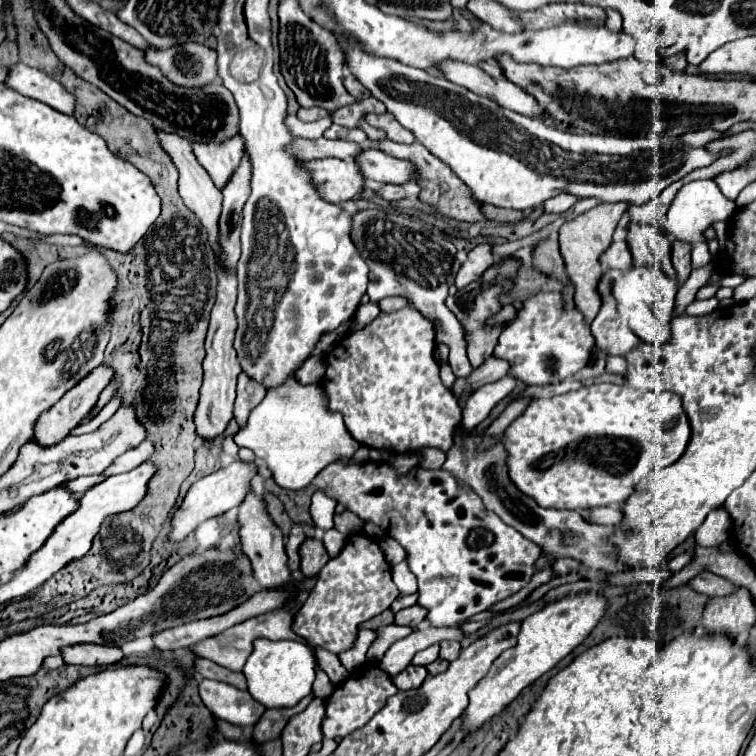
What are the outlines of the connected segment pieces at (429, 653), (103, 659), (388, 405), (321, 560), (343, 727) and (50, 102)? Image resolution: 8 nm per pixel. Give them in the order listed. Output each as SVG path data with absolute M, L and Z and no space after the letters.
M433 644L433 646L417 652L417 654L413 656L411 664L415 664L415 666L427 666L427 664L435 662L437 658L439 658L439 644Z
M77 644L63 648L63 658L67 664L77 666L107 666L123 660L121 648L97 646L97 644Z
M403 308L391 314L379 314L367 328L347 334L339 346L327 354L327 372L323 388L329 396L329 410L343 414L349 434L359 444L387 450L395 454L415 452L421 448L439 448L449 452L453 446L453 432L461 422L461 408L457 398L443 386L439 378L439 364L433 356L435 328L415 308Z
M307 538L301 546L301 572L305 578L317 576L317 572L327 564L329 554L321 540Z
M365 664L359 668L357 678L347 678L345 682L337 684L335 692L325 702L325 720L321 720L321 734L323 738L345 738L353 730L367 724L387 702L389 696L397 692L391 676L381 670L379 664Z
M17 64L11 68L11 74L5 80L5 84L11 86L13 90L21 92L23 96L45 102L47 106L51 106L63 114L75 112L75 104L77 104L75 96L71 92L67 92L57 80L53 80L51 76L47 76L45 72L41 72L37 68Z

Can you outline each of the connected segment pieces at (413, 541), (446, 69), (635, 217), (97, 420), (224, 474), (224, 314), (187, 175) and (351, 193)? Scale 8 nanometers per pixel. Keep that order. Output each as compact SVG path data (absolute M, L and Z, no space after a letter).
M343 458L321 470L317 474L317 484L359 518L371 520L387 530L387 534L407 550L409 568L419 584L417 604L427 610L425 620L435 628L461 626L471 616L517 594L537 572L535 564L541 556L541 548L515 528L509 528L499 516L493 516L493 512L485 512L481 498L467 488L459 488L449 472L423 470L421 474L419 468L413 468L405 478L397 478L395 470L383 462L377 462L377 466L375 462L349 464L349 458Z
M445 60L445 64L441 64L441 74L447 80L451 80L453 84L465 86L465 88L477 92L479 96L485 96L485 98L501 104L503 108L543 120L541 108L533 96L529 96L525 90L521 90L519 86L511 84L505 78L493 78L493 76L485 74L475 64L461 64L457 60Z
M681 180L675 182L661 196L657 196L655 200L651 200L643 206L629 206L629 222L631 224L647 224L647 226L659 224L659 220L669 210L669 204L673 202L673 196L675 196L677 188L681 188L681 184L685 184L685 182L681 182Z
M114 397L102 410L90 421L82 423L77 428L71 431L70 435L82 435L95 431L102 423L104 423L108 417L113 414L116 406L117 409L120 407L121 398Z
M237 460L237 462L233 462L233 464L225 466L225 468L219 468L219 470L213 472L213 474L197 480L197 482L189 488L189 492L187 492L181 508L171 516L173 530L171 530L171 534L169 534L169 540L179 542L179 540L183 540L187 534L191 534L201 522L209 520L209 518L213 518L213 516L219 516L219 514L223 514L223 512L227 512L227 510L231 510L231 508L237 508L237 506L241 504L241 500L247 496L247 492L249 492L249 488L251 488L251 480L253 480L255 474L257 474L257 466L255 466L255 464Z
M217 266L219 274L219 286L217 286L217 302L211 310L211 324L205 340L205 350L207 356L203 360L203 386L201 386L201 398L199 406L195 410L195 432L199 438L213 442L217 436L221 436L233 418L233 402L235 402L235 386L237 386L237 376L241 374L241 368L237 364L237 354L233 350L233 338L237 330L237 318L235 318L235 302L237 302L237 278L235 272L227 272L221 266Z
M159 132L159 138L161 138L163 148L167 150L167 154L169 154L171 160L173 160L173 164L175 164L177 170L179 170L179 194L181 194L185 206L187 206L187 208L201 220L201 224L207 228L207 232L209 232L209 242L211 242L211 246L217 250L217 222L219 222L219 216L221 216L223 194L215 188L215 184L211 182L211 178L209 178L209 174L205 172L205 168L197 162L189 140L183 140L181 136L165 134L165 132Z
M311 160L307 166L313 172L313 180L317 182L319 194L333 204L355 200L363 192L363 176L361 168L353 160Z

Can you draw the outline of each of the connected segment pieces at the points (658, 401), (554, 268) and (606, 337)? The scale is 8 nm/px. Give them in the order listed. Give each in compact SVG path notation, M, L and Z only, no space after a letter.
M593 384L593 386L583 386L575 392L567 392L555 398L547 398L547 400L531 400L529 406L525 408L525 412L515 418L507 430L503 432L503 444L505 444L505 452L507 452L507 460L509 462L509 478L513 480L513 484L527 494L529 498L533 498L539 506L543 508L555 508L555 510L587 510L587 508L595 508L595 506L611 506L611 504L619 504L623 502L633 490L635 484L645 478L653 468L665 468L673 462L677 462L687 444L689 444L689 418L685 416L683 404L681 404L681 396L677 396L675 392L641 392L629 386L615 386L615 384Z
M541 240L535 244L533 266L537 270L541 270L543 274L549 274L549 276L569 282L569 278L565 276L565 266L563 266L563 258L559 254L559 246L553 240Z
M609 270L599 282L599 294L603 302L597 318L591 322L591 332L597 340L597 348L603 350L607 356L625 356L639 344L639 338L621 324L619 312L615 308L611 284L617 274L617 270Z

